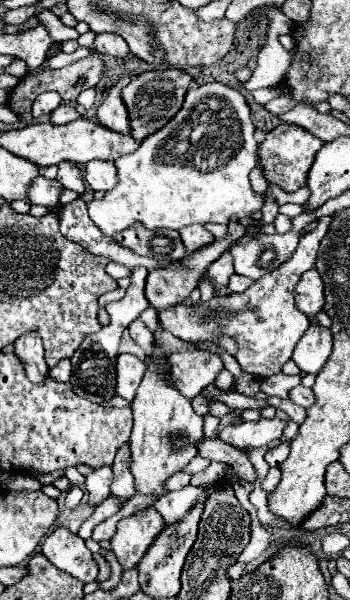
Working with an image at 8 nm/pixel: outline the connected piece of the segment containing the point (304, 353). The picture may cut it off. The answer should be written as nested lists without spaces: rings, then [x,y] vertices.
[[[311,325],[307,333],[301,337],[293,351],[293,361],[303,373],[317,375],[325,361],[331,355],[331,333],[319,325]]]

